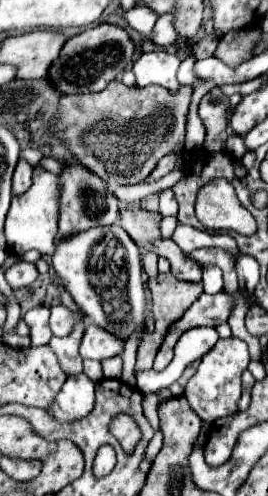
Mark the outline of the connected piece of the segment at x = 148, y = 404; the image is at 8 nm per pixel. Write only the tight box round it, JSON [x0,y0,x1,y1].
[143,393,159,431]

